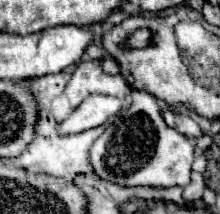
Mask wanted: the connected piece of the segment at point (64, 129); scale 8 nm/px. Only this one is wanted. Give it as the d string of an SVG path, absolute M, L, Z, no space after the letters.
M90 94L74 112L58 126L60 136L80 134L84 130L102 126L110 116L122 108L122 100L106 94Z

